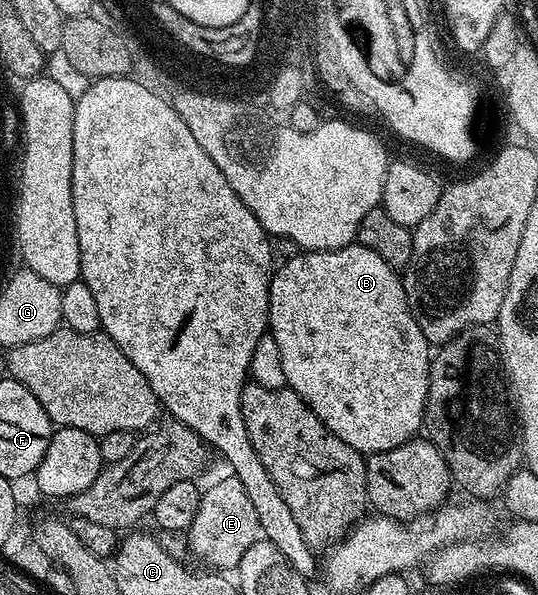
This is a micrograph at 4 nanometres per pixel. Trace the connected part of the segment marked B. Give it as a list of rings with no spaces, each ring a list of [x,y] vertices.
[[[353,244],[337,250],[297,252],[291,258],[283,259],[275,267],[272,283],[268,285],[268,328],[272,339],[278,343],[278,349],[282,351],[282,368],[286,372],[287,389],[294,391],[311,408],[314,416],[322,420],[324,427],[334,436],[338,436],[338,440],[350,444],[350,448],[362,455],[371,456],[390,448],[398,448],[398,444],[408,442],[421,433],[425,425],[428,396],[430,343],[426,336],[422,336],[422,328],[418,328],[418,320],[412,314],[401,275],[390,264],[386,264],[386,260],[378,256],[378,252],[370,252],[370,248]]]

